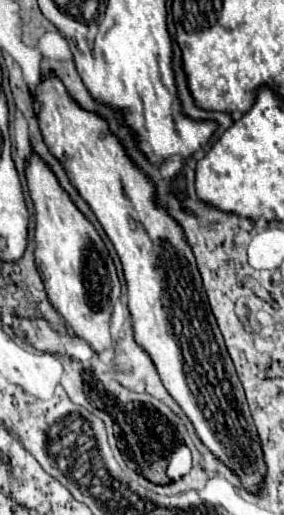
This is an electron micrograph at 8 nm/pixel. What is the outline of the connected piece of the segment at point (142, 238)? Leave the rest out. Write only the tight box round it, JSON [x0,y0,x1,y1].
[36,75,266,493]

